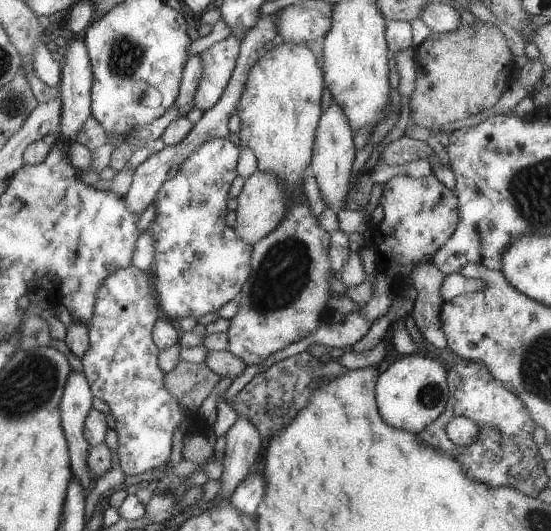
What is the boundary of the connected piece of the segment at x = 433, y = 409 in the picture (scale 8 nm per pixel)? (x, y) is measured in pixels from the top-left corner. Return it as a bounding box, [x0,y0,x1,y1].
[374,354,449,434]

